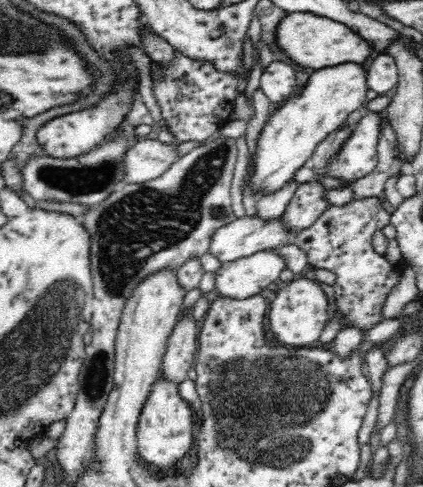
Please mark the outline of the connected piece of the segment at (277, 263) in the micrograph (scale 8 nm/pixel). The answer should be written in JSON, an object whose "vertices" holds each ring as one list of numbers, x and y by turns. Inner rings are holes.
{"vertices":[[273,250,223,263,213,272,214,289,208,296,213,300,215,297,244,299,256,295,271,282,275,283,281,270,285,270,285,263]]}

